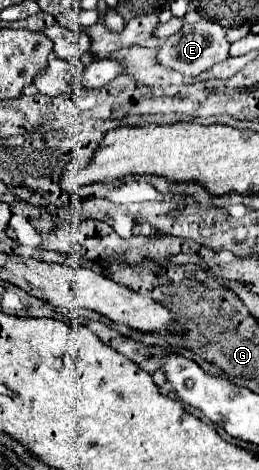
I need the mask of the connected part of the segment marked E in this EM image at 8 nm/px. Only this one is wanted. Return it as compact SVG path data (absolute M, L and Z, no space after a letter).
M200 20L196 24L184 24L180 32L172 34L168 40L164 40L160 44L160 50L158 50L158 64L168 68L168 70L174 70L174 72L180 72L182 76L198 76L202 74L204 70L212 68L216 62L222 62L228 58L228 40L224 38L224 28L216 22L210 22L210 20Z

